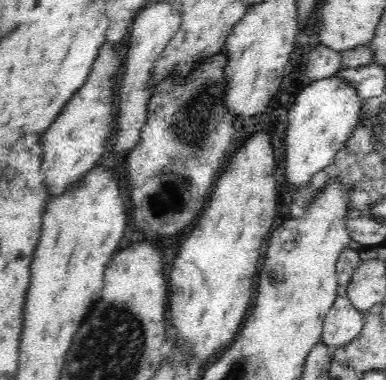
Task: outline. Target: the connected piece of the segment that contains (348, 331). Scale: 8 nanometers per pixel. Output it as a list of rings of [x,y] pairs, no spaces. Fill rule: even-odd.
[[[337,296],[324,317],[321,342],[335,349],[356,338],[364,326],[364,314],[347,297]]]

